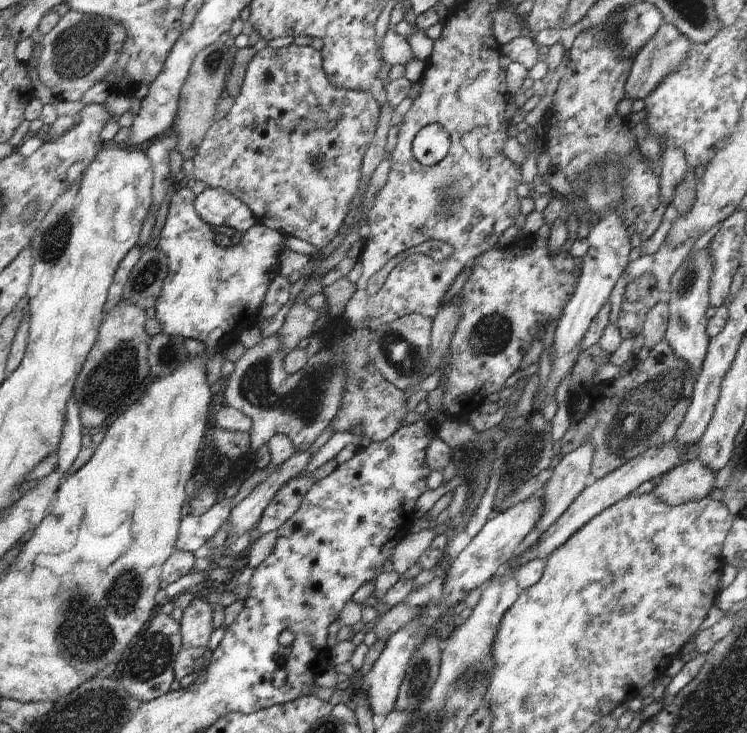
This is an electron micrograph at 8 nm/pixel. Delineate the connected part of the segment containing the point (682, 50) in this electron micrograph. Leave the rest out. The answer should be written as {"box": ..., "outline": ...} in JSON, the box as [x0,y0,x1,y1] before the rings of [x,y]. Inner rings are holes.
{"box":[624,22,692,101],"outline":[[[663,22],[650,42],[647,42],[646,46],[635,56],[625,82],[624,97],[634,101],[644,100],[660,84],[662,77],[673,71],[682,62],[690,50],[691,44],[692,42],[680,34],[675,26]]]}

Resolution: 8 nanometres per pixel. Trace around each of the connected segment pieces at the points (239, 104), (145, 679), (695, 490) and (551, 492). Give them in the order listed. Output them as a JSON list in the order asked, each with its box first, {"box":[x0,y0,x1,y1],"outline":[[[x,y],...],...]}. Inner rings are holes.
[{"box":[192,42,381,249],"outline":[[[295,42],[287,47],[275,49],[265,47],[256,53],[248,65],[242,88],[234,99],[230,112],[219,121],[214,121],[206,131],[202,144],[197,148],[196,156],[192,159],[194,164],[193,178],[202,180],[207,188],[223,188],[241,200],[254,214],[257,224],[267,226],[269,229],[280,231],[285,236],[296,236],[310,244],[324,249],[328,243],[337,236],[339,226],[349,211],[351,200],[358,192],[360,184],[362,158],[374,135],[379,121],[381,106],[368,92],[360,89],[338,88],[331,84],[323,69],[323,56],[308,44],[297,45]]]},{"box":[110,612,180,702],"outline":[[[159,612],[151,619],[148,628],[143,628],[128,643],[110,677],[118,679],[122,688],[142,702],[157,699],[170,691],[170,684],[175,679],[175,660],[180,649],[180,625],[170,615]]]},{"box":[652,458,715,506],"outline":[[[694,458],[662,475],[661,482],[652,493],[670,506],[699,501],[708,497],[715,488],[715,476],[706,463]]]},{"box":[512,442,594,560],"outline":[[[583,442],[577,449],[565,454],[560,460],[559,464],[553,468],[551,477],[548,482],[540,490],[540,496],[545,500],[545,512],[543,517],[535,527],[535,529],[526,536],[521,542],[521,546],[514,554],[512,560],[517,559],[521,552],[534,541],[538,540],[538,537],[558,518],[562,516],[562,513],[569,507],[569,504],[574,502],[574,499],[579,495],[579,492],[584,488],[584,481],[586,476],[591,472],[591,462],[594,456],[593,444]]]}]

